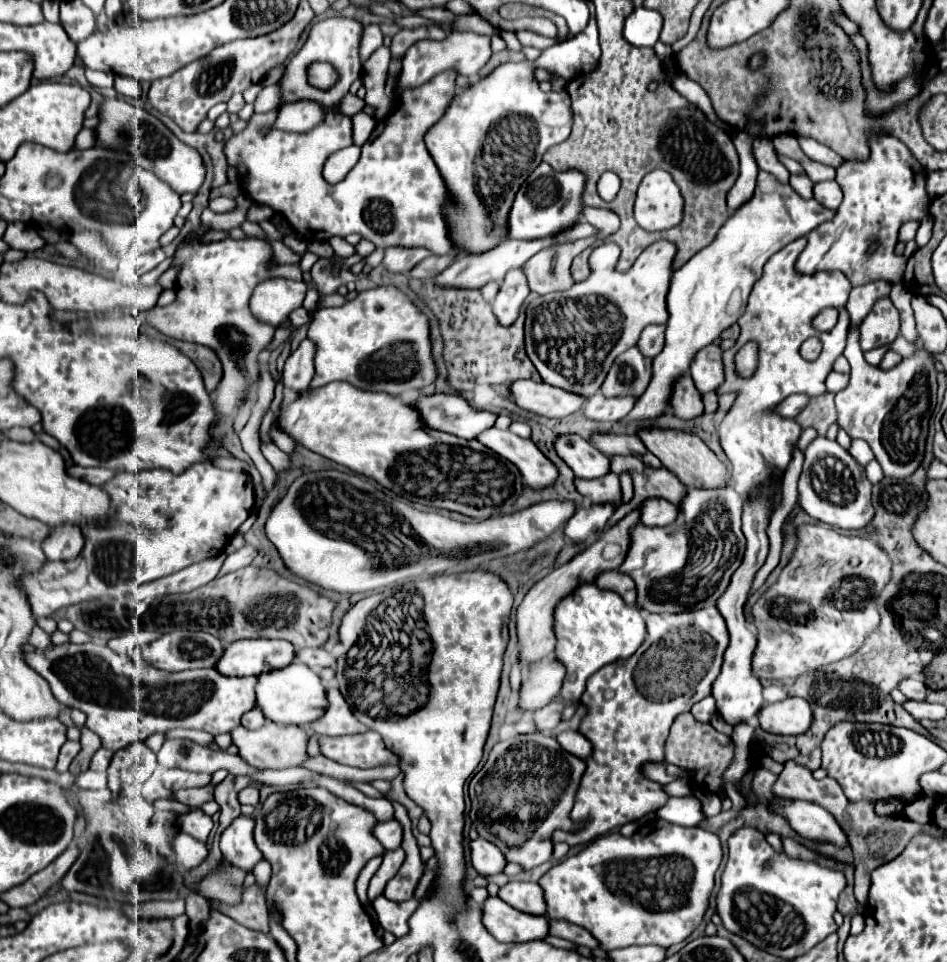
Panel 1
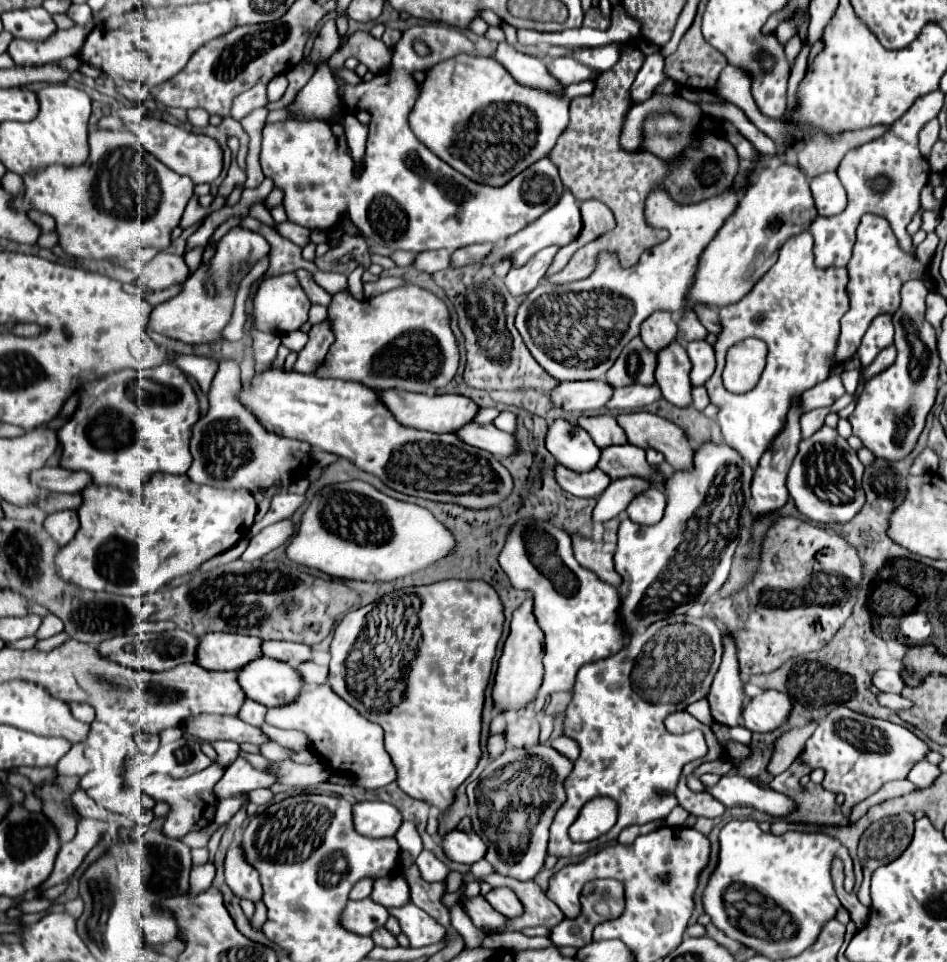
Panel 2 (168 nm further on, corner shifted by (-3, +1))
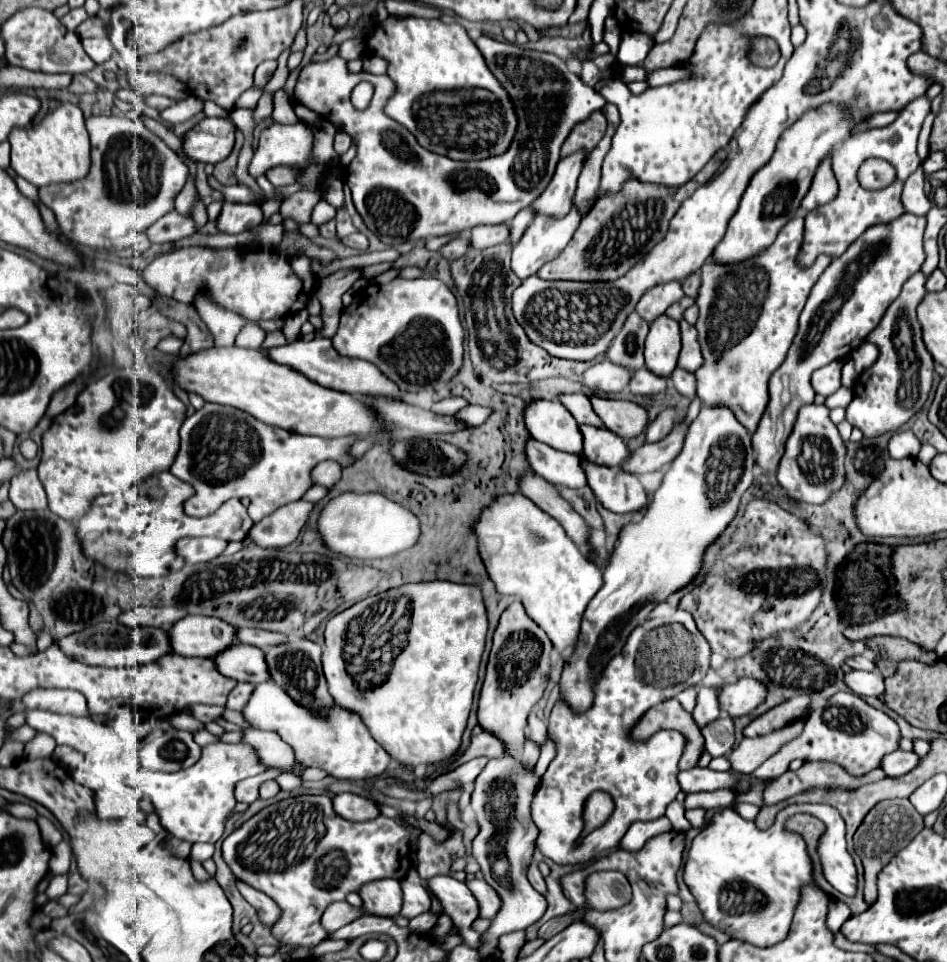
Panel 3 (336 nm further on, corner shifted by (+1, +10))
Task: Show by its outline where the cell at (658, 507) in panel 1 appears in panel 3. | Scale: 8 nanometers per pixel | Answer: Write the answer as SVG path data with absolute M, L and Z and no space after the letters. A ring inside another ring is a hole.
M584 460L588 486L610 512L638 512L648 508L648 494L642 482L632 474L622 474L614 468L596 466Z

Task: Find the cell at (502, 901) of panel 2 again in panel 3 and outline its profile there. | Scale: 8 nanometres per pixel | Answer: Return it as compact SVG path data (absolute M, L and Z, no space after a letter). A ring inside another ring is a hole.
M470 880L468 888L472 890L472 894L476 896L478 904L480 904L480 918L488 918L492 920L496 910L500 910L500 896L496 896L496 890L492 890L492 886L488 886L488 882L484 880Z

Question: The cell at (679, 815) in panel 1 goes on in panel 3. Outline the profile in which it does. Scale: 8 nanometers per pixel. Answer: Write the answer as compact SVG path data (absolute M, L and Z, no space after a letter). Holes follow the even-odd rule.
M672 802L666 810L666 816L670 818L674 830L680 830L680 832L688 832L690 830L690 822L684 818L684 806L680 802Z

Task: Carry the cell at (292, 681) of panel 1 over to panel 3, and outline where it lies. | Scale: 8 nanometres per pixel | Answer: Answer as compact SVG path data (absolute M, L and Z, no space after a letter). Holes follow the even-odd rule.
M238 642L220 652L214 662L224 676L234 678L236 682L260 684L272 680L272 676L268 674L268 664L264 664L264 652L250 644Z

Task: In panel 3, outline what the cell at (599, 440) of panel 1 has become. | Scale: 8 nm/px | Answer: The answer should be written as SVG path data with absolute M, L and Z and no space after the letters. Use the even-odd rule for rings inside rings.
M562 394L560 402L570 410L570 414L576 418L578 424L604 428L604 422L600 422L600 416L596 416L596 412L592 410L592 404L588 402L586 394Z

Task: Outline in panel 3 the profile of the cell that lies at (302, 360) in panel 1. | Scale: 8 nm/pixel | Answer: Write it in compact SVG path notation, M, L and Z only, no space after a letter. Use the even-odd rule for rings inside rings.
M338 270L322 280L318 280L314 296L322 304L322 328L316 330L316 334L322 338L332 338L338 330L340 314L342 314L342 294L352 288L352 284L360 278L360 270Z

